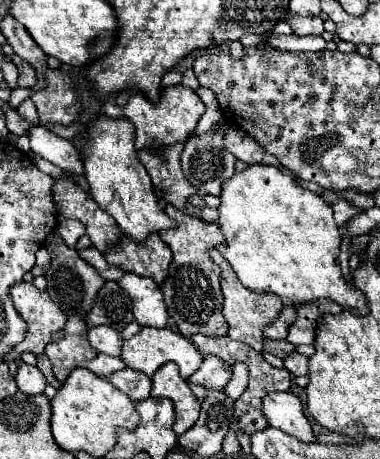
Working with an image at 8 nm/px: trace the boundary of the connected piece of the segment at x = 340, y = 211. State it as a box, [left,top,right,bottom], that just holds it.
[331,200,361,228]

